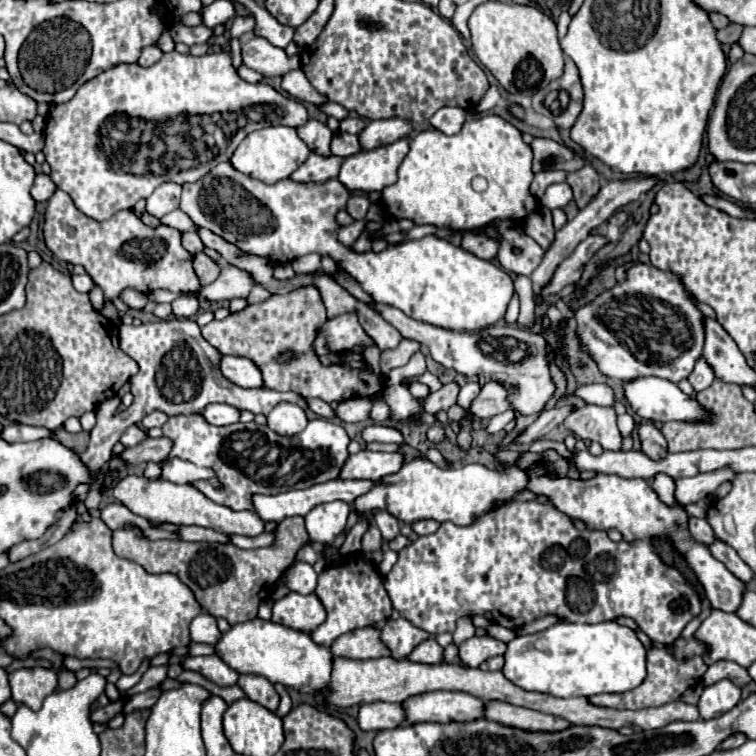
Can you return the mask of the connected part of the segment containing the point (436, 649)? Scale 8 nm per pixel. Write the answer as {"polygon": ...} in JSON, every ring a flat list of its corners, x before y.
{"polygon":[[428,637,414,647,408,659,414,663,442,663,442,647,436,643,434,637]]}

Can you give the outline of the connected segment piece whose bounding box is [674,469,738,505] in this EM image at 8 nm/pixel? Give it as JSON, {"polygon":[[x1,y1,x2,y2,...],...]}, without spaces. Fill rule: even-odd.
{"polygon":[[718,469,718,473,698,473,694,477,684,477,676,481,676,501,680,505,688,505,700,501,702,497,712,495,722,483,734,481,738,473,734,469]]}

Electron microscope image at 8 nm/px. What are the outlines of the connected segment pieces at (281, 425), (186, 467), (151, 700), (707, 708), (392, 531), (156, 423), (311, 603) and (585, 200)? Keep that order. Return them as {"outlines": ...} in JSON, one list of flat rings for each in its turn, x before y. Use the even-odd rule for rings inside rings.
{"outlines":[[[278,403,268,415,268,427,278,435,298,435,302,429,306,429,306,425,308,419,304,409,294,403]],[[164,459,160,465,160,481,170,483,194,483,194,481,210,481,216,489,222,489,222,483,218,481,218,475,212,469,202,469,190,461,184,459]],[[150,689,150,691,144,691,144,693,138,693,138,695,132,695,132,697,126,697,124,701,124,707,122,707,122,713,132,713,136,709,146,709,146,707,152,707,158,697,160,697,160,689]],[[718,681,704,689,704,693,698,701,700,717,702,719,720,717,726,711,730,711,734,705,738,705,740,699,742,699,742,693,732,681]],[[374,511,374,521,376,521,378,529,382,531,382,539,384,539,384,543,390,543,396,535,400,535,398,519,392,517,390,513,386,513,386,511]],[[154,411,154,413,150,413,150,415,146,415,146,417,142,419,142,427,144,427,144,429,150,429,150,427,162,427,166,421,168,421,168,415,166,415,166,413]],[[288,593,284,599,274,603,272,621,292,627,296,631,312,633,318,625,326,621,326,609,314,593]],[[584,165,582,169,568,173,566,183,574,191,574,201,576,201,578,209,584,209,598,195,600,175,596,173,596,169,592,165]]]}

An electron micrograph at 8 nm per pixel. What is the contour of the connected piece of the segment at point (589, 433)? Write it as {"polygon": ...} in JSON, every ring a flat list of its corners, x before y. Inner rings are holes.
{"polygon":[[584,405,582,409,572,411,570,417,566,417,564,427,580,439,598,441,608,451,622,449,622,433,618,433,616,413,610,407]]}

